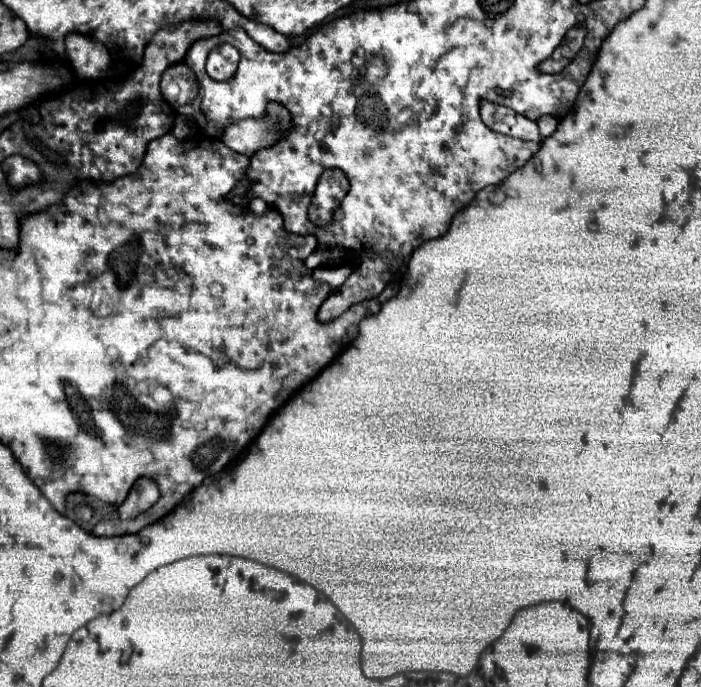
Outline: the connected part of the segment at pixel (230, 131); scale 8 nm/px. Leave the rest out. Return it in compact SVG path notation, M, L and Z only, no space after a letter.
M270 102L264 114L264 120L238 120L228 124L222 130L220 142L224 142L230 150L254 156L260 148L270 148L292 130L292 116L290 112L278 104Z

